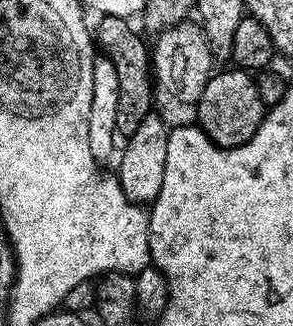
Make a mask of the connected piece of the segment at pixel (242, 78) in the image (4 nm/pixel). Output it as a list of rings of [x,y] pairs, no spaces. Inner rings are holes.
[[[225,67],[222,69],[225,69],[222,73],[217,71],[212,74],[212,77],[203,89],[201,97],[195,102],[195,109],[197,109],[197,121],[201,124],[199,126],[200,132],[219,148],[234,149],[240,145],[245,145],[251,139],[251,135],[255,135],[255,131],[259,131],[267,108],[259,97],[259,87],[252,72],[236,67]]]

